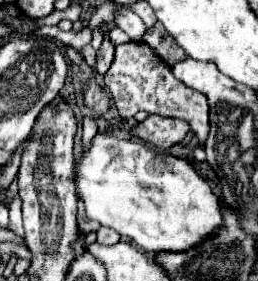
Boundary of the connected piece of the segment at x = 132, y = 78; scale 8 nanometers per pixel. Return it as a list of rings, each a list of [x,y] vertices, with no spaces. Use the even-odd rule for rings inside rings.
[[[128,41],[124,45],[118,45],[116,53],[114,53],[114,61],[112,61],[108,73],[104,75],[104,85],[106,85],[106,91],[112,95],[114,105],[122,119],[130,119],[138,111],[156,113],[162,117],[184,119],[190,123],[200,145],[206,143],[206,137],[210,131],[206,95],[186,87],[180,79],[176,79],[172,75],[170,67],[166,63],[162,63],[162,59],[158,59],[158,55],[154,55],[154,51],[150,51],[150,47],[146,43]]]

